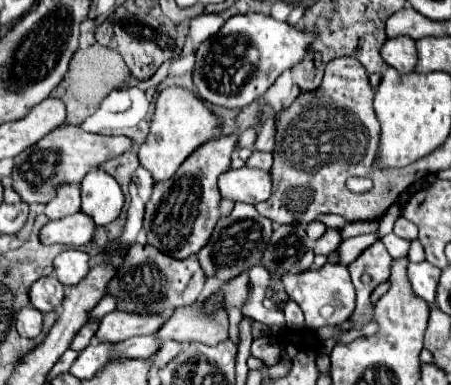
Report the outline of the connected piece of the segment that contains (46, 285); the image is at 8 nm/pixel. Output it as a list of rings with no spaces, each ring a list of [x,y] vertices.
[[[43,277],[43,279],[37,279],[33,283],[29,297],[31,297],[31,303],[41,313],[49,313],[49,311],[55,311],[57,307],[61,307],[65,293],[63,293],[63,285],[57,279]]]

